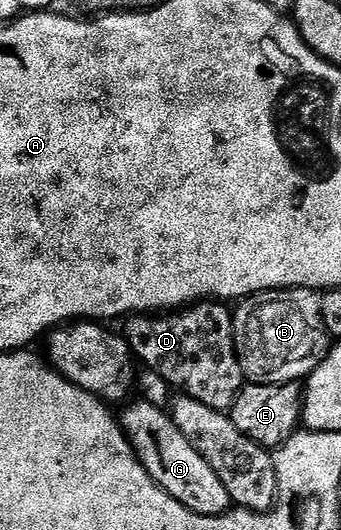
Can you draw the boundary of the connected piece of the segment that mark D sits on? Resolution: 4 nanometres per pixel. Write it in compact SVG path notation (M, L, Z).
M204 301L170 313L133 315L123 325L121 334L142 366L157 369L176 392L209 405L209 409L230 412L245 380L237 357L235 316L226 302Z

